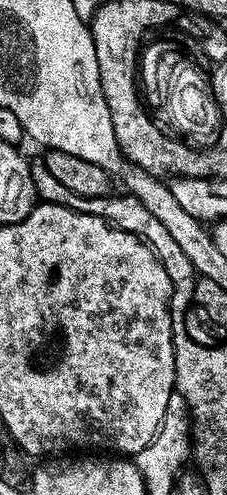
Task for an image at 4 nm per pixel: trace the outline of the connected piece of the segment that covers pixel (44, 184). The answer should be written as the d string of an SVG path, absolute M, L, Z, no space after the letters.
M37 162L32 165L33 181L35 182L35 190L38 197L46 204L58 204L59 206L67 206L76 212L83 214L92 214L93 216L101 216L104 220L112 223L113 227L121 228L124 232L135 234L139 239L144 240L153 252L163 262L167 276L173 283L172 302L170 308L172 310L172 344L173 348L181 348L181 352L185 352L185 348L189 348L189 344L185 344L192 336L190 329L187 328L187 320L185 314L190 311L193 303L194 286L197 281L196 269L191 266L191 262L185 264L187 254L183 253L175 238L171 236L166 227L161 228L163 222L159 222L159 218L155 218L155 214L151 214L151 210L147 210L147 206L143 206L143 202L139 202L135 197L128 194L110 194L100 196L99 198L83 198L79 194L75 194L72 190L67 190L67 186L63 186L49 171L43 162Z

